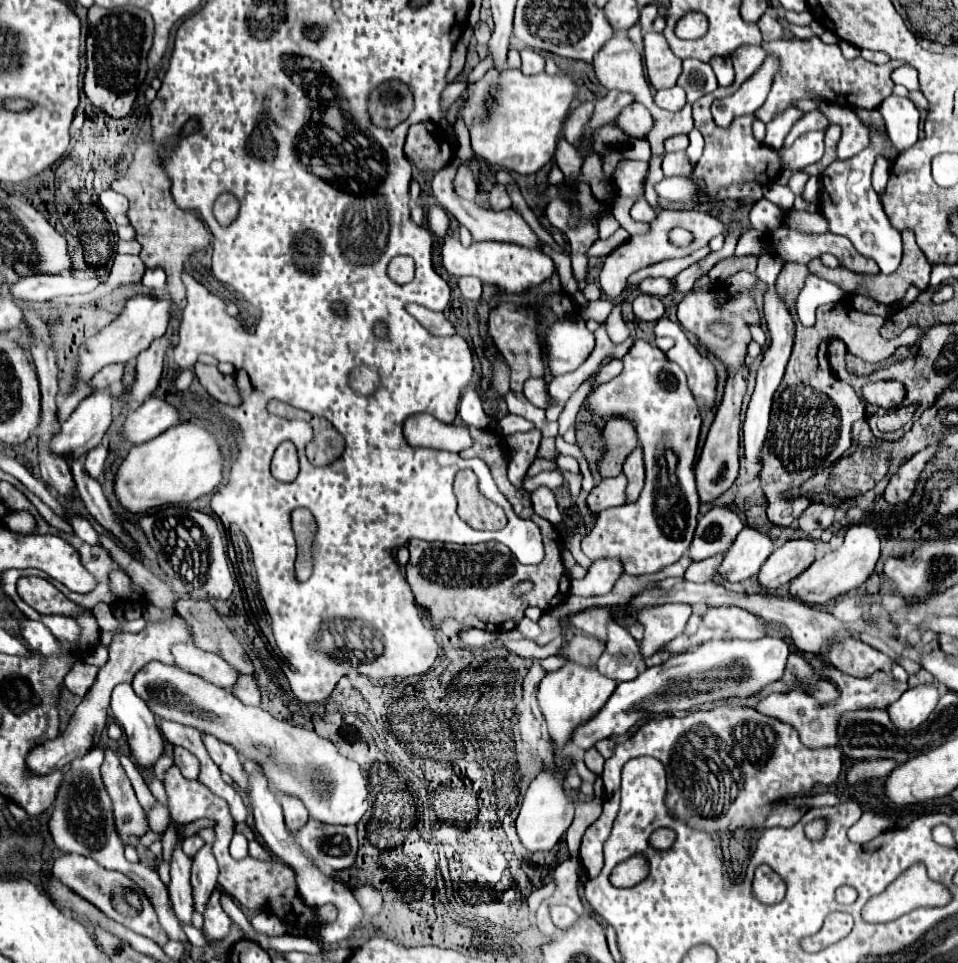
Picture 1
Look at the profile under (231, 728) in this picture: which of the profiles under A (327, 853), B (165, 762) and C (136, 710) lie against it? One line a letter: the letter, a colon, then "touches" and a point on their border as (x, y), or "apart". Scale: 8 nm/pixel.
A: touches (331, 823)
B: apart
C: touches (144, 701)

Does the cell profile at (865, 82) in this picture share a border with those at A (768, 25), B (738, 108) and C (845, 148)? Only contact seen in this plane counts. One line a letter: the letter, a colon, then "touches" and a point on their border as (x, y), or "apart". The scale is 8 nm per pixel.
A: touches (774, 40)
B: touches (771, 82)
C: touches (825, 100)

